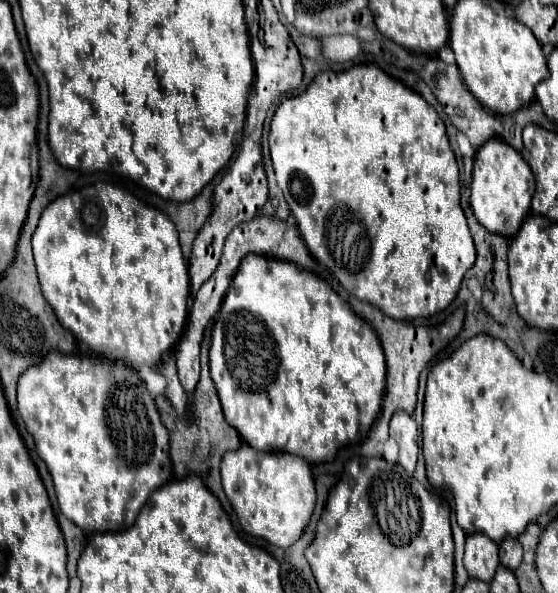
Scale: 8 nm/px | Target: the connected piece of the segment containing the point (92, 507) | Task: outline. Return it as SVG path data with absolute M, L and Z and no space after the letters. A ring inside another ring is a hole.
M51 353L45 363L29 367L21 375L17 401L27 431L35 439L37 453L53 477L61 513L85 533L125 531L125 527L135 523L145 499L171 479L167 429L145 383L127 365L115 361L95 363L81 355L59 357L59 353Z

